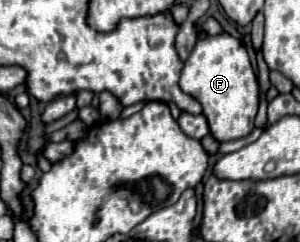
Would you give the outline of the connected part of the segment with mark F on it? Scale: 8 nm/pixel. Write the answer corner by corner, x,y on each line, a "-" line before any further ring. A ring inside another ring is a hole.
227,33
215,37
207,35
205,39
199,39
189,59
185,61
179,85
185,93
195,97
203,105
203,115
209,121
209,131
215,141
235,141
247,137
255,129
259,83
251,65
251,57
239,39

